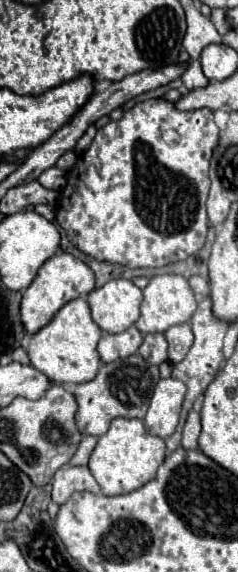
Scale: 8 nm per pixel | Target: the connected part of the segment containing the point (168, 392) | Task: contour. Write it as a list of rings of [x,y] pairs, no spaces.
[[[165,378],[157,382],[151,402],[149,402],[149,410],[143,418],[149,434],[155,434],[165,440],[175,432],[179,414],[181,414],[181,404],[185,398],[185,390],[187,388],[177,378]]]

